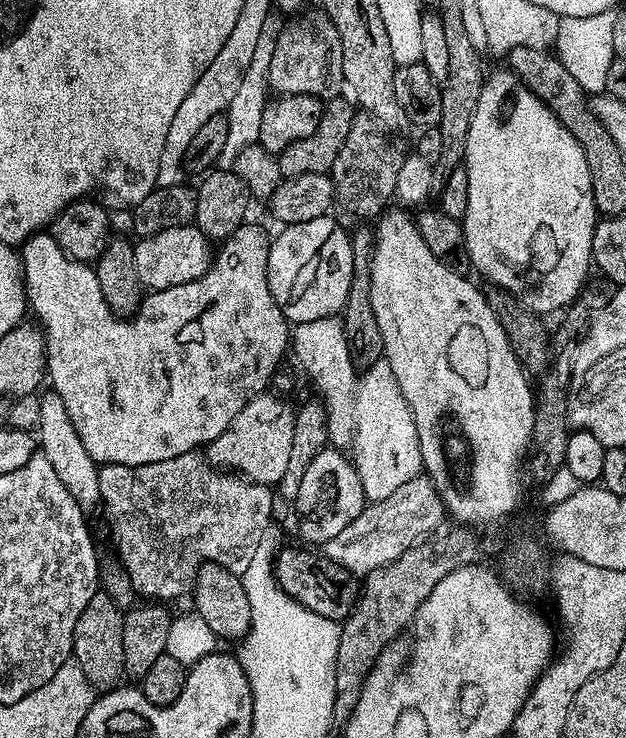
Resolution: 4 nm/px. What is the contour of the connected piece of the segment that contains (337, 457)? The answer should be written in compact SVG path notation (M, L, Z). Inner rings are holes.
M325 450L317 454L305 470L294 505L300 519L300 536L308 543L305 545L325 545L358 518L366 505L364 487L353 461L343 451Z

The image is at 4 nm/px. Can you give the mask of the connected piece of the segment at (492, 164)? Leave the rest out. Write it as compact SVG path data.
M496 72L487 77L481 90L477 109L474 110L473 120L470 122L469 137L466 138L466 152L462 167L468 176L468 201L466 214L462 221L464 229L464 245L472 259L472 268L475 271L485 272L500 288L505 288L512 296L517 296L528 308L536 312L556 312L568 307L580 295L589 279L588 267L593 267L592 239L596 234L598 223L598 209L596 207L596 190L592 181L592 170L588 165L586 154L582 146L574 138L568 127L556 117L556 113L548 108L539 95L522 79L521 73Z

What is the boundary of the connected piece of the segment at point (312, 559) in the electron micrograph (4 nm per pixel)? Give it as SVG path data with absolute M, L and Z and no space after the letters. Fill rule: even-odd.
M281 547L278 552L275 565L278 573L278 579L284 585L286 591L291 596L296 597L297 600L302 602L302 606L306 606L310 610L314 610L314 614L322 614L322 618L330 618L337 622L345 621L352 612L355 610L357 604L361 600L362 595L362 580L359 575L346 569L343 565L336 561L332 561L330 557L325 554L318 554L315 556L315 551L304 550L308 552L299 552L296 548Z

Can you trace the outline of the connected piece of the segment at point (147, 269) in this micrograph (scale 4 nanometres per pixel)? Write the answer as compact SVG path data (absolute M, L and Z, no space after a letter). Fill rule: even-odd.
M195 226L162 230L153 236L135 241L132 253L136 279L148 290L173 288L179 284L194 284L209 272L214 252L208 249L209 237Z

